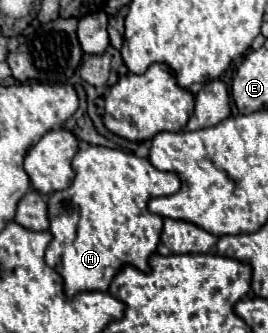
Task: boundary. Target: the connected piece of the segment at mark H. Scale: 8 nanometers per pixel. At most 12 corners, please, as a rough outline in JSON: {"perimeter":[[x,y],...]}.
{"perimeter":[[104,146],[48,198],[66,296],[150,272],[176,172]]}

